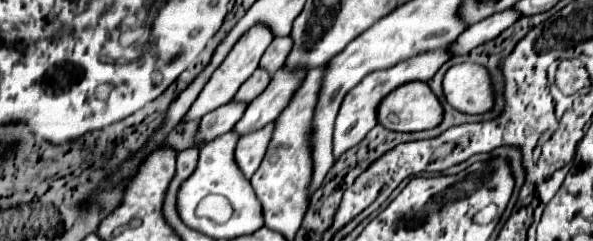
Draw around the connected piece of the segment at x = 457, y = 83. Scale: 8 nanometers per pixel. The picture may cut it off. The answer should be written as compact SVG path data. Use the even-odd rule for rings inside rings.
M463 62L447 70L443 78L447 102L465 114L485 114L495 104L493 82L483 64Z

